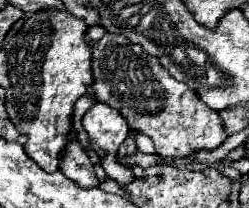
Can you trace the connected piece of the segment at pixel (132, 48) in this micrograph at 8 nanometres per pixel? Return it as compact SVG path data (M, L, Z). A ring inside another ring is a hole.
M105 34L91 44L93 58L93 84L89 86L97 100L119 110L133 130L149 136L155 152L167 158L191 158L201 150L219 148L227 134L215 110L209 110L193 90L177 82L159 62L149 56L141 46L129 42L121 34Z

